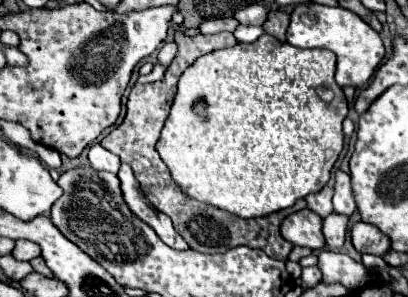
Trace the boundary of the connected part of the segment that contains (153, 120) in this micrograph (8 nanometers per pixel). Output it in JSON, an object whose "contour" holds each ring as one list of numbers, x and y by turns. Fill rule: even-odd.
{"contour":[[216,33,216,35,194,35,194,37,186,37,186,35,176,35,176,43,178,43,178,55,174,57,174,61,170,63,164,79,156,81,156,83,136,83,128,95,128,113,124,117,124,121,110,131,104,139,102,145,96,143,90,147,88,151,88,159,90,165,100,169,100,171,112,171,118,173,120,169,120,161,128,163,134,169,134,175,146,195,146,199,162,213,166,213,176,231,184,237,184,241,190,245,190,249,200,251,200,253,226,253,228,249,234,249,238,245,248,245,254,249,262,249,266,255,274,257,274,259,288,259,288,253,292,251,292,243,288,243,282,235,280,235,280,225,284,221,284,217,288,217,294,211,300,211,306,207,306,201,300,199,296,201,296,205,266,215,266,217,258,217,258,219,242,219,236,217,228,211,220,211,212,205,204,205,196,199,190,199,182,193,182,189,176,185,176,181,172,181,172,175,168,171,168,167,164,165,164,161,160,159,158,151,156,151,156,141,160,137,162,125,170,113,170,105,174,101,176,95,176,83,180,79,180,75,202,55,212,53,216,49,224,49,224,47,232,47,236,45,236,39,232,33],[112,151,112,153,110,153],[116,155,120,157,116,157]]}

